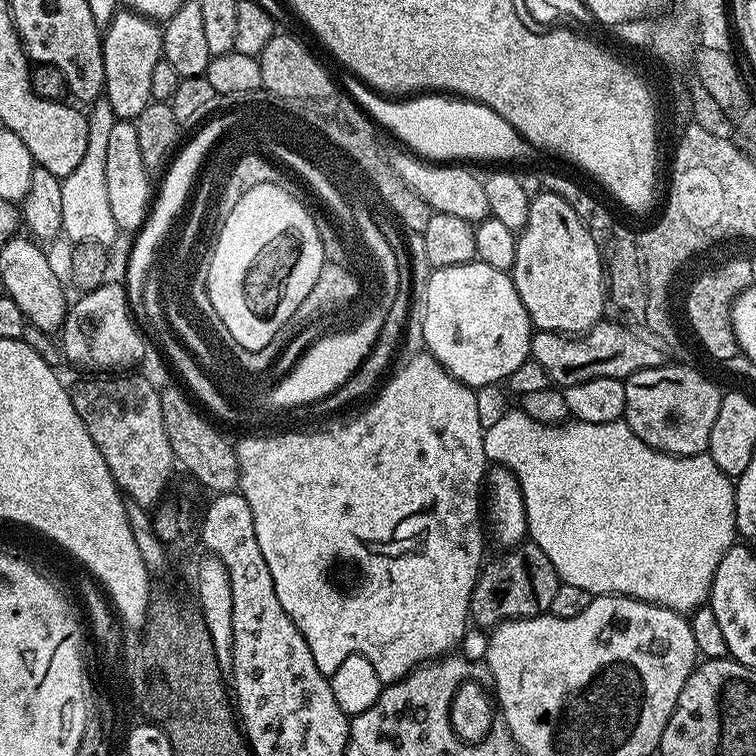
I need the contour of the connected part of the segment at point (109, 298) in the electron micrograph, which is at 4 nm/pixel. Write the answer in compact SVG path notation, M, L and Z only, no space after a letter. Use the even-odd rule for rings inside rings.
M107 280L96 289L83 293L67 309L60 331L62 352L74 366L91 373L130 370L136 360L144 356L146 344L128 318L126 306L129 295L121 282Z

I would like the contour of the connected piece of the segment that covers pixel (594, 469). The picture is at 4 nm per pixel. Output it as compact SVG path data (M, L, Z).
M522 410L516 412L504 412L497 418L493 424L489 423L484 430L484 449L486 450L486 458L496 466L509 468L514 474L514 478L518 480L518 486L522 490L522 502L526 504L526 522L528 523L527 539L531 543L536 544L542 554L546 554L546 558L550 558L550 566L554 566L556 575L561 581L570 586L579 586L580 589L593 593L597 596L633 596L636 600L645 600L651 604L657 604L663 608L669 608L681 614L691 614L701 607L709 599L712 591L712 583L714 582L714 570L718 570L718 562L722 562L722 558L726 554L726 550L730 550L732 545L737 543L738 533L736 531L736 486L733 477L727 476L722 470L718 470L718 466L714 466L714 462L708 455L702 456L671 456L665 452L654 450L650 446L646 446L646 442L642 442L642 438L638 438L638 434L634 434L634 430L630 430L628 423L624 419L615 420L614 422L582 422L581 420L572 420L562 424L543 424L542 422L534 422L534 418L530 418Z

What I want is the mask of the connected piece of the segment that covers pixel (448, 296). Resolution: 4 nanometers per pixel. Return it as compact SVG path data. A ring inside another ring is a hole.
M479 262L471 264L459 264L458 266L446 266L445 268L437 268L429 271L428 285L424 288L424 317L420 320L420 332L424 335L424 344L427 355L434 357L441 366L449 372L451 376L458 382L462 382L466 387L473 390L481 390L487 384L496 384L507 381L510 374L514 374L514 370L518 370L518 366L522 366L522 362L530 359L532 351L532 320L526 314L526 306L522 306L522 298L518 298L518 290L514 290L514 282L511 275L502 270L494 270L494 266L486 266Z

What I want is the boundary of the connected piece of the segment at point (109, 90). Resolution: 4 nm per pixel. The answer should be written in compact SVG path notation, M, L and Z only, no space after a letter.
M120 10L108 21L102 32L102 62L106 70L103 99L110 102L117 120L135 121L148 104L153 103L150 81L154 66L164 55L161 25L135 10Z

